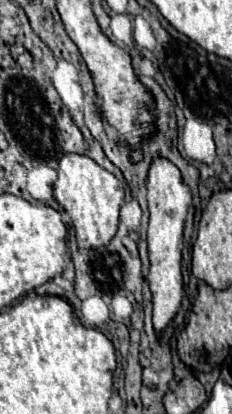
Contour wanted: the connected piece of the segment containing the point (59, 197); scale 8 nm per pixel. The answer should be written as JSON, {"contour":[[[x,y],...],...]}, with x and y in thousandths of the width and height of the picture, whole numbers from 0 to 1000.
{"contour":[[[276,372],[250,401],[250,435],[233,444],[233,483],[310,527],[328,580],[345,599],[466,594],[509,556],[509,507],[534,483],[534,449],[517,435],[431,406],[397,382],[353,372]]]}

